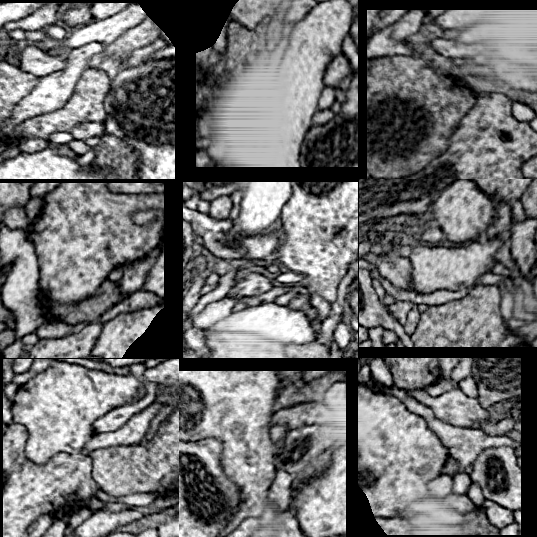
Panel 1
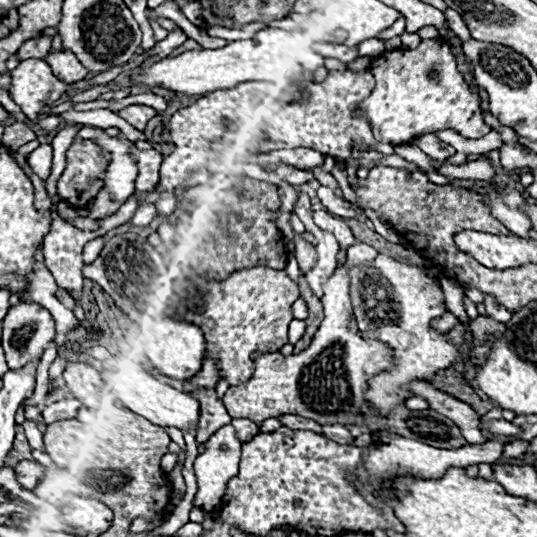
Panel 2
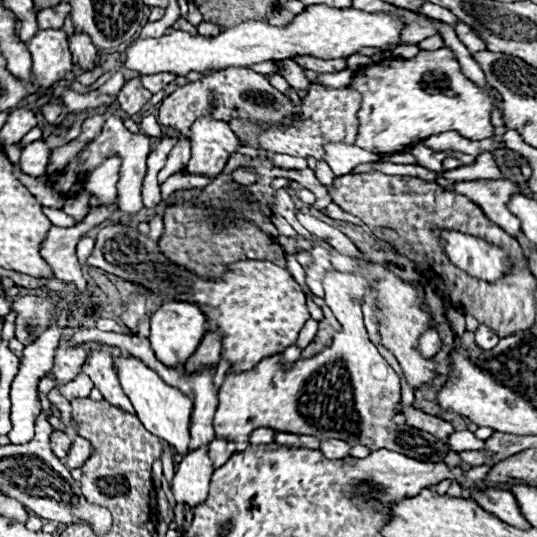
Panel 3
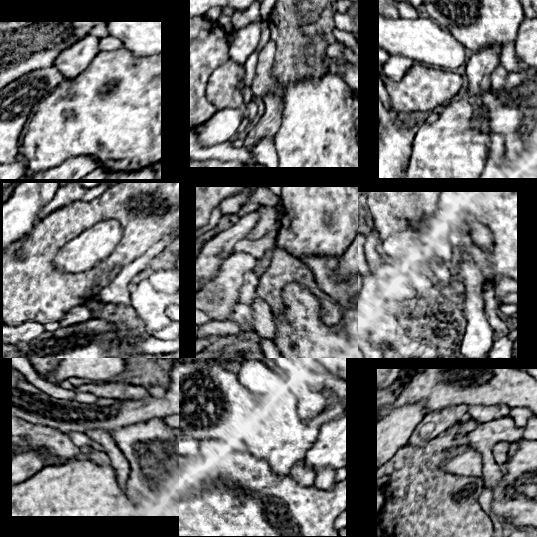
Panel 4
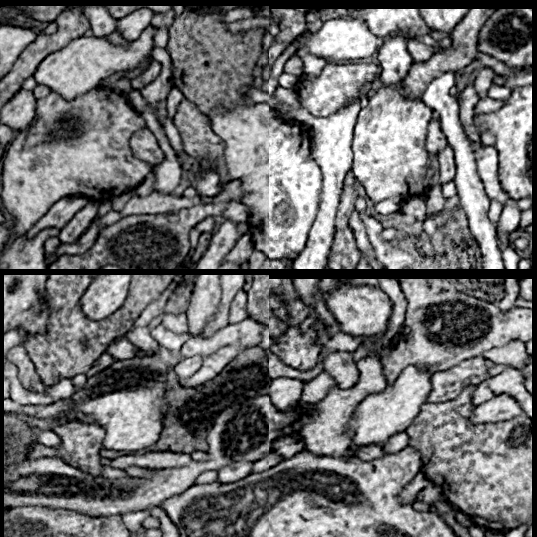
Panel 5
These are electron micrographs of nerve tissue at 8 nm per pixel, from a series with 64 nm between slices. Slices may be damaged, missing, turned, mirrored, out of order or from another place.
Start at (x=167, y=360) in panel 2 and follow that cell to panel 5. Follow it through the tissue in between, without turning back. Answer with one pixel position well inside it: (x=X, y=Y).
(x=362, y=312)

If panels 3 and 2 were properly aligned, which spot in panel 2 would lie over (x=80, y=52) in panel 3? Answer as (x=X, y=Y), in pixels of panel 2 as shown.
(x=67, y=76)

